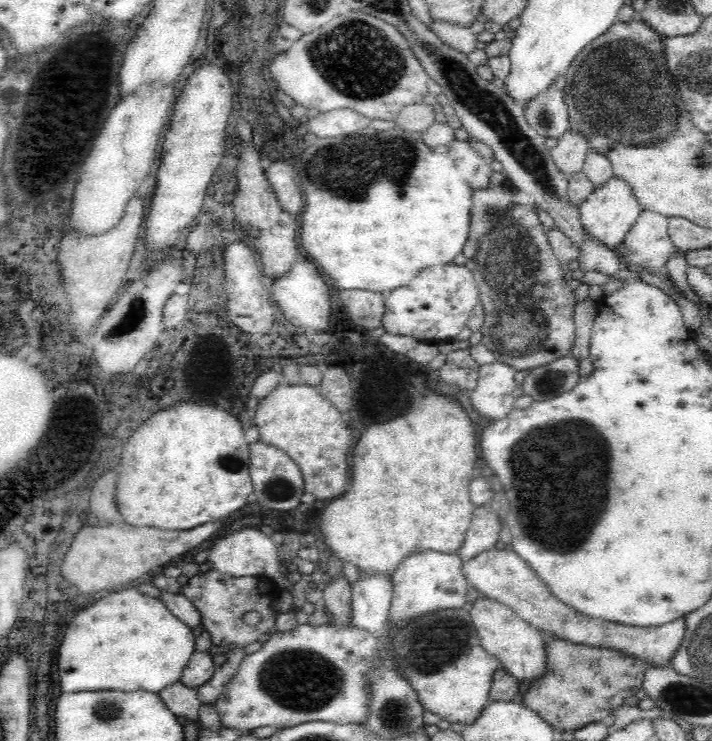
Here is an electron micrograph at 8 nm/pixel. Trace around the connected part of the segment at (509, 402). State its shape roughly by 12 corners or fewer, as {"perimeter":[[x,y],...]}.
{"perimeter":[[500,361],[480,366],[467,393],[495,421],[514,409],[515,372]]}

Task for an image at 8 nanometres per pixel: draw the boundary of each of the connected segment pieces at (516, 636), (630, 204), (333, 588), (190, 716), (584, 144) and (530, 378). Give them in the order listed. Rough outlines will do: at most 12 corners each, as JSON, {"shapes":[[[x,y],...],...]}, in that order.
{"shapes":[[[479,596],[468,611],[483,649],[518,682],[547,671],[539,630]],[[612,176],[580,209],[586,233],[612,250],[641,213],[626,180]],[[340,572],[323,590],[322,603],[338,628],[351,620],[352,585]],[[180,682],[157,693],[176,717],[199,719],[201,701],[194,687]],[[567,130],[549,151],[558,170],[570,178],[583,170],[589,146]],[[569,354],[531,368],[521,384],[540,402],[567,393],[580,378]]]}

